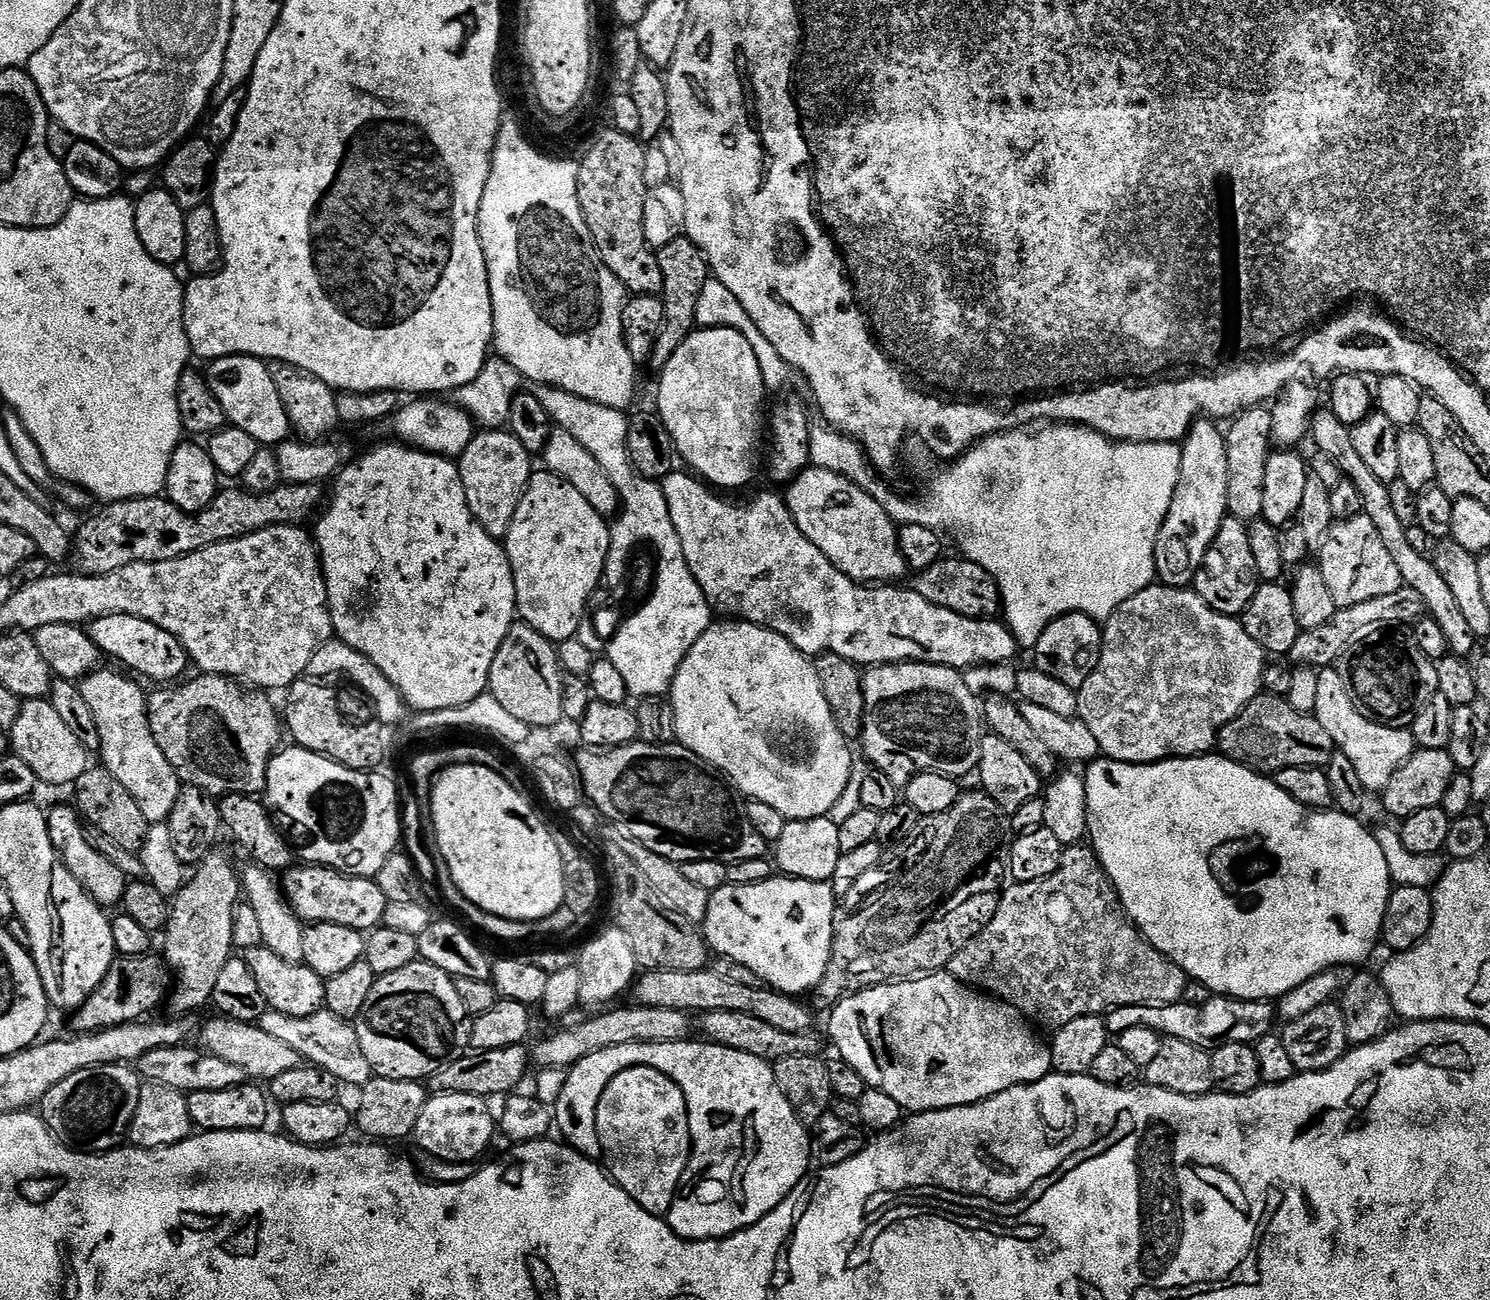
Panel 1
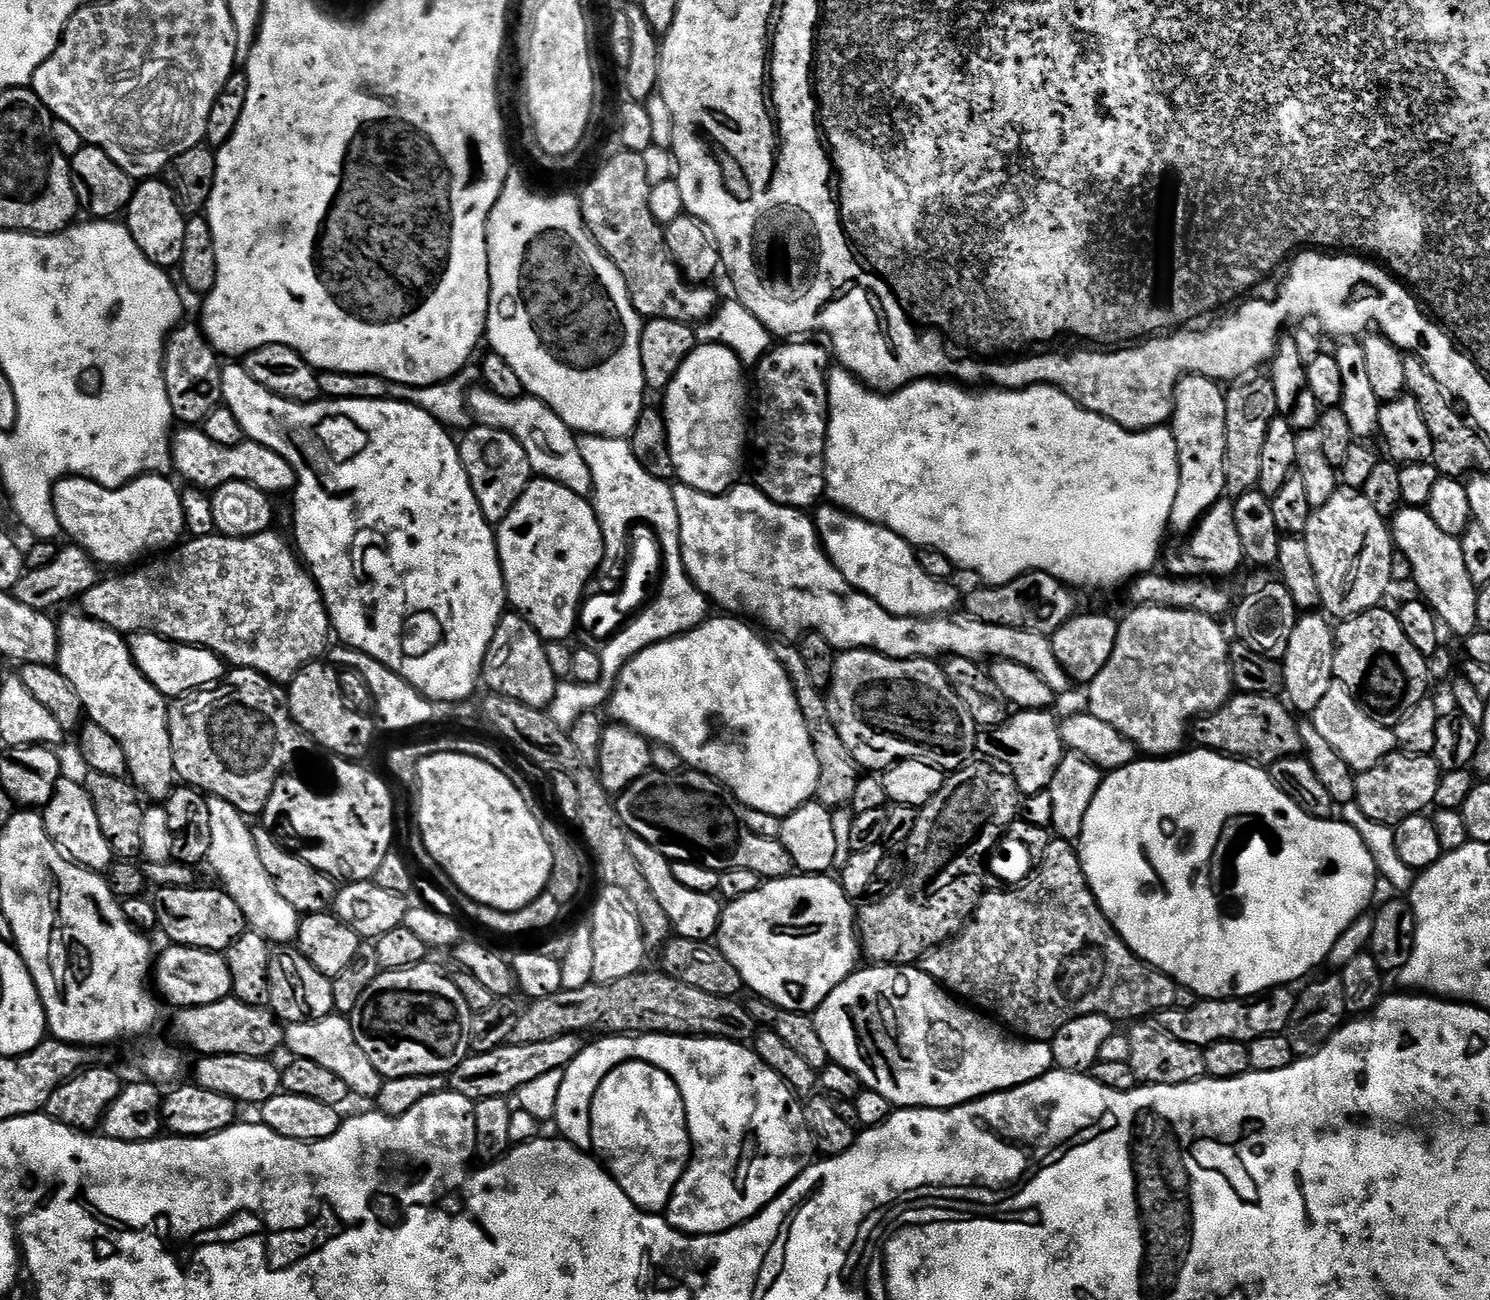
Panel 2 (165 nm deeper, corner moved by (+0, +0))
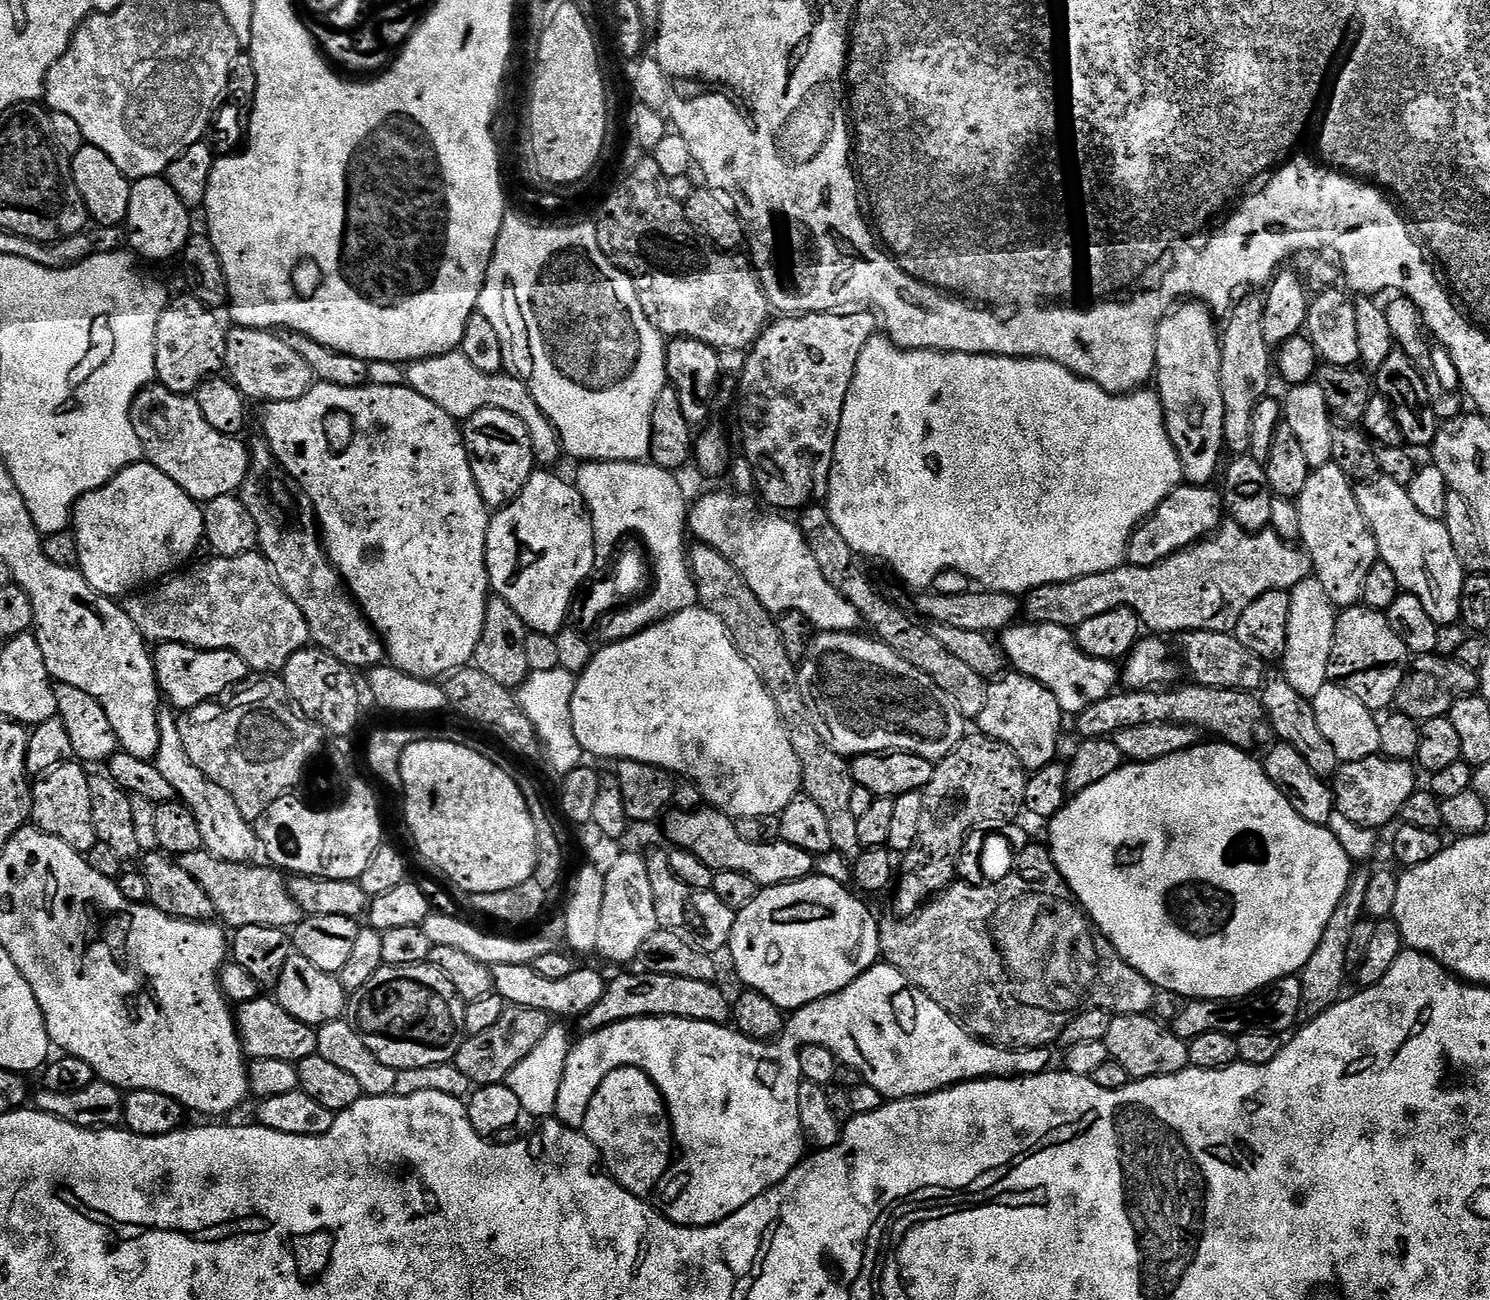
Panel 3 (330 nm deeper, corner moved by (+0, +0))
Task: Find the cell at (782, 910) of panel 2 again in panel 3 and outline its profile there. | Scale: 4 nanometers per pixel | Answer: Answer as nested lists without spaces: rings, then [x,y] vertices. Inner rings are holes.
[[[819,874],[773,888],[761,887],[756,897],[736,912],[736,921],[726,945],[727,951],[732,951],[732,964],[736,967],[737,978],[744,983],[743,987],[770,998],[774,1006],[792,1014],[797,1008],[841,992],[877,963],[882,956],[877,947],[881,925],[868,920],[868,908],[859,900],[861,897],[851,896],[847,891],[845,885]]]

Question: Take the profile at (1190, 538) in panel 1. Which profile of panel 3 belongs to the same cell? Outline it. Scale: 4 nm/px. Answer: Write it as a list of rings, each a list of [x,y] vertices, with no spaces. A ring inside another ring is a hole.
[[[1184,302],[1179,306],[1173,307],[1171,311],[1165,315],[1164,321],[1158,326],[1156,331],[1156,370],[1154,373],[1154,388],[1160,397],[1160,405],[1164,408],[1164,425],[1168,431],[1170,442],[1174,446],[1174,450],[1178,454],[1178,458],[1184,467],[1184,480],[1190,484],[1199,484],[1201,486],[1208,486],[1213,483],[1212,480],[1221,471],[1220,468],[1220,452],[1225,451],[1224,432],[1223,432],[1223,396],[1222,386],[1220,385],[1220,346],[1221,337],[1218,335],[1218,328],[1216,332],[1216,324],[1213,313],[1210,311],[1208,305],[1199,302]]]

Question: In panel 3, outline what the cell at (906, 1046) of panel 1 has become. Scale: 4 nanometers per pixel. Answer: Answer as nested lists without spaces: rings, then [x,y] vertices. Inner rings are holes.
[[[887,962],[873,964],[841,992],[797,1008],[785,1021],[784,1031],[775,1042],[754,1040],[732,1026],[670,1016],[622,1020],[597,1032],[581,1035],[579,1039],[573,1048],[571,1045],[564,1058],[555,1119],[565,1129],[583,1129],[586,1110],[606,1074],[629,1066],[639,1066],[648,1073],[668,1105],[672,1139],[678,1149],[674,1175],[663,1189],[662,1212],[681,1228],[709,1228],[730,1218],[742,1210],[742,1206],[754,1202],[754,1198],[766,1195],[771,1188],[777,1188],[801,1163],[806,1149],[798,1118],[798,1090],[802,1083],[801,1048],[819,1046],[827,1049],[839,1063],[856,1068],[862,1074],[865,1085],[881,1092],[883,1099],[888,1102],[929,1096],[932,1092],[940,1092],[969,1080],[1036,1076],[1053,1067],[1051,1047],[1001,1048],[999,1044],[978,1042],[977,1037],[941,1004],[930,999],[921,988]]]

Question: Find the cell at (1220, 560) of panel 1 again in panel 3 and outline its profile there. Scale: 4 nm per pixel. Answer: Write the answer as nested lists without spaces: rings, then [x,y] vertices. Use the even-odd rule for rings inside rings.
[[[1185,483],[1157,506],[1143,524],[1136,527],[1128,543],[1127,563],[1133,568],[1149,568],[1170,558],[1191,544],[1213,535],[1225,523],[1224,498],[1216,486]]]

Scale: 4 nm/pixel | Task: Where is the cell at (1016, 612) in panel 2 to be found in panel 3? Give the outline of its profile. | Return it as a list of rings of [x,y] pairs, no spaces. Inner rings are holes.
[[[1228,526],[1149,568],[1121,566],[1102,574],[1090,574],[1077,580],[1034,588],[1027,593],[1022,608],[1025,613],[1028,611],[1029,621],[1062,626],[1069,630],[1080,628],[1082,622],[1090,622],[1090,618],[1098,618],[1098,614],[1106,614],[1115,608],[1133,608],[1140,616],[1141,625],[1152,634],[1235,633],[1238,618],[1246,614],[1246,606],[1250,606],[1250,602],[1273,590],[1291,590],[1298,582],[1313,575],[1312,561],[1308,559],[1308,553],[1296,548],[1291,548],[1282,537],[1275,536],[1272,530],[1250,533],[1242,528]]]

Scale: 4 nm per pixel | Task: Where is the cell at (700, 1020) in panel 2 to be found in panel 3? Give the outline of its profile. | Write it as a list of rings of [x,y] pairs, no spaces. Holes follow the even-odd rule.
[[[509,1007],[502,1014],[502,1018],[498,1018],[498,1022],[490,1026],[490,1030],[482,1030],[482,1034],[468,1036],[461,1043],[456,1052],[454,1066],[462,1074],[466,1074],[466,1078],[473,1085],[505,1083],[510,1070],[514,1070],[514,1066],[518,1066],[518,1062],[522,1062],[522,1058],[526,1058],[526,1054],[530,1054],[530,1050],[534,1050],[538,1042],[542,1042],[549,1027],[548,1013],[533,1008]]]

